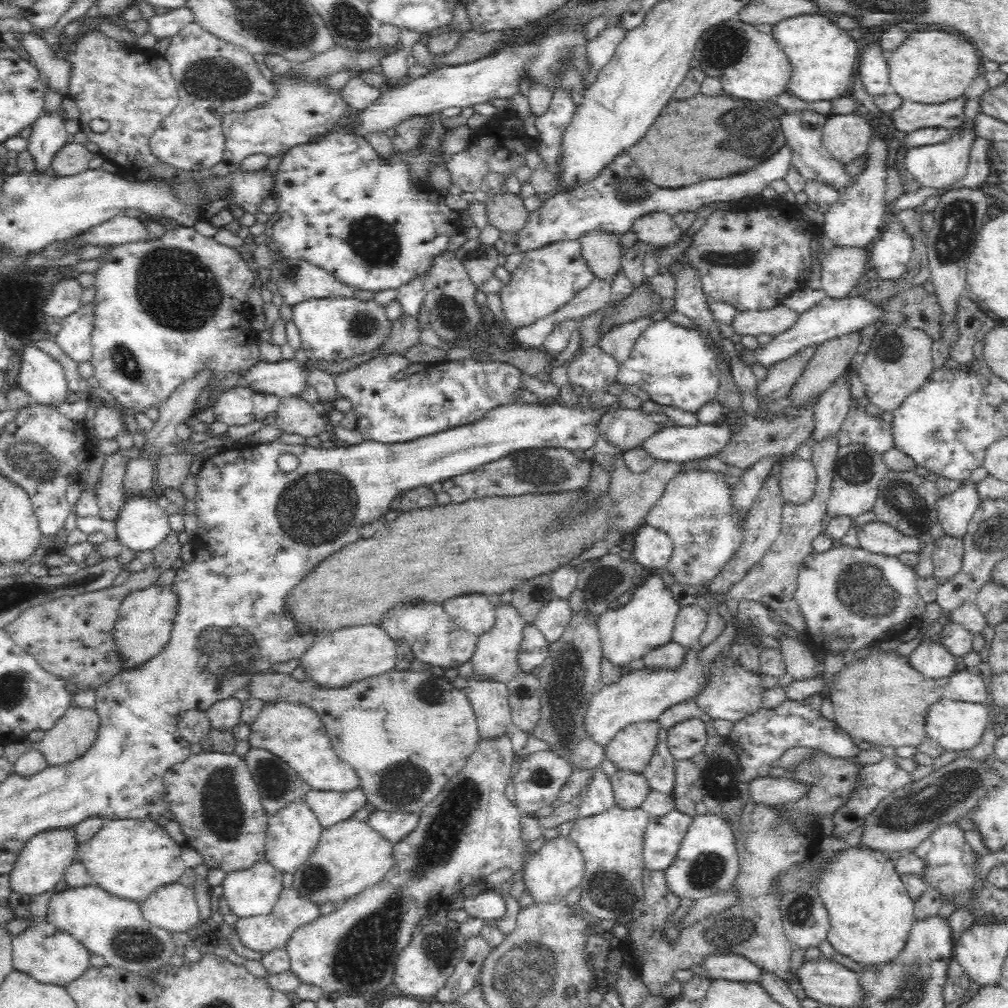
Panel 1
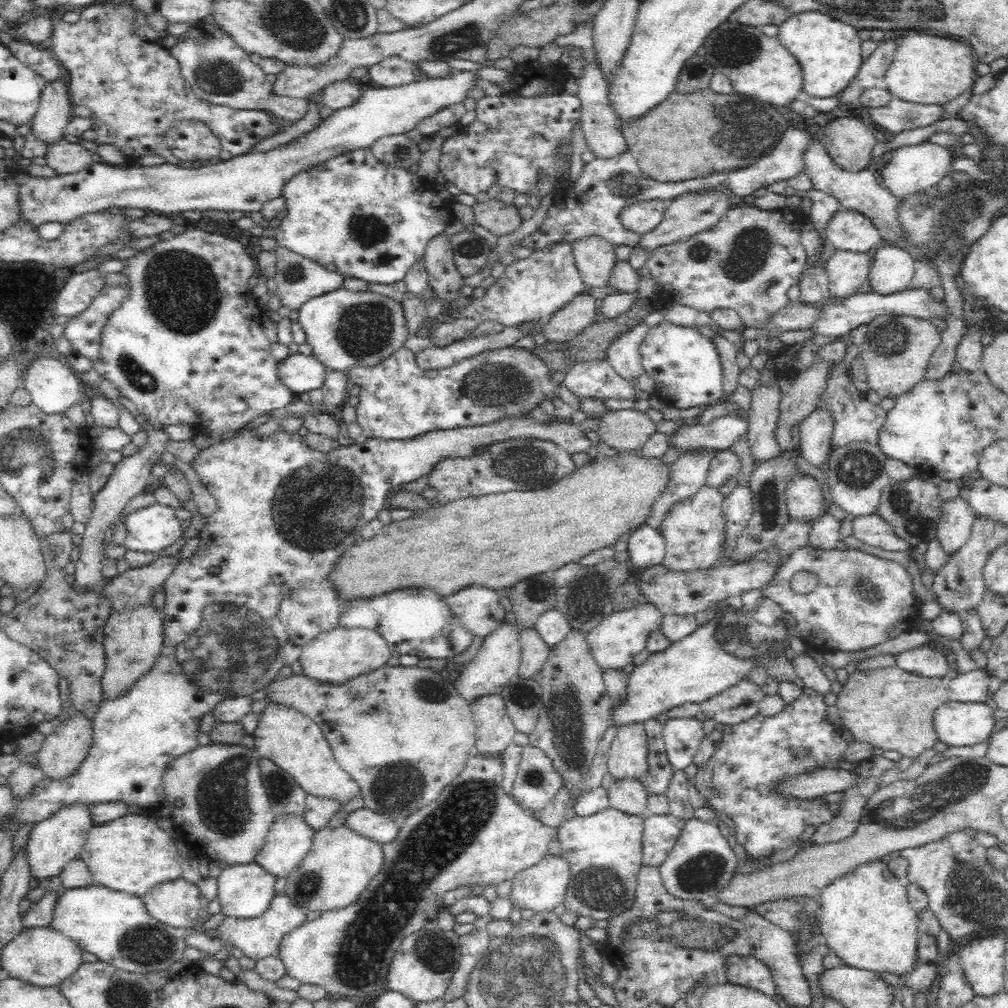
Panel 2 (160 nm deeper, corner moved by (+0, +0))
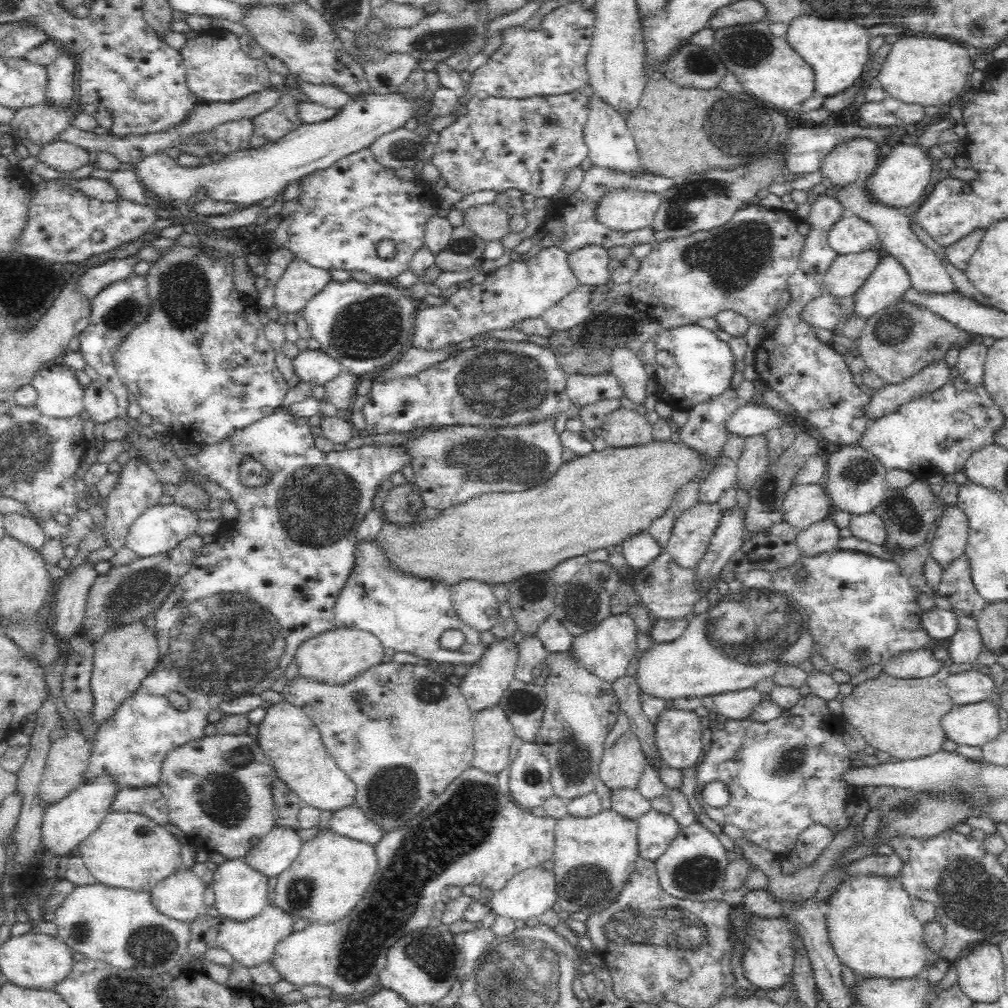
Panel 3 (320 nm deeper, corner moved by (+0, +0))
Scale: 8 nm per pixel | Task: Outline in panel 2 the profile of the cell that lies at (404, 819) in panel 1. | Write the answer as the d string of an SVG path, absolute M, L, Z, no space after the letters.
M365 806L348 814L345 824L354 831L383 845L396 838L400 827L390 817L374 812Z

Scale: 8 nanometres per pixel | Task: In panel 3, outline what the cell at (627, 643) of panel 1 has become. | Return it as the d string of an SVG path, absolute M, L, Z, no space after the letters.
M626 612L610 615L592 630L574 637L571 648L574 655L580 658L590 672L611 683L615 678L624 675L632 657L640 654L636 636L638 636L638 627L630 613Z

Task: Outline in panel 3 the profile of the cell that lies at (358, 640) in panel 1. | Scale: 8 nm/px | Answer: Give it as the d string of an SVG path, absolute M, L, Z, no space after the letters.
M336 627L302 643L295 659L300 676L316 679L324 684L339 685L350 682L368 668L382 664L382 656L384 647L381 640L371 632Z

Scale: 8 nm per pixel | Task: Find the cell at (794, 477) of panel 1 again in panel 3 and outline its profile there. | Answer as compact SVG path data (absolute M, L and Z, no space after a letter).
M823 483L792 484L784 502L784 520L796 530L804 530L825 519L833 509Z

